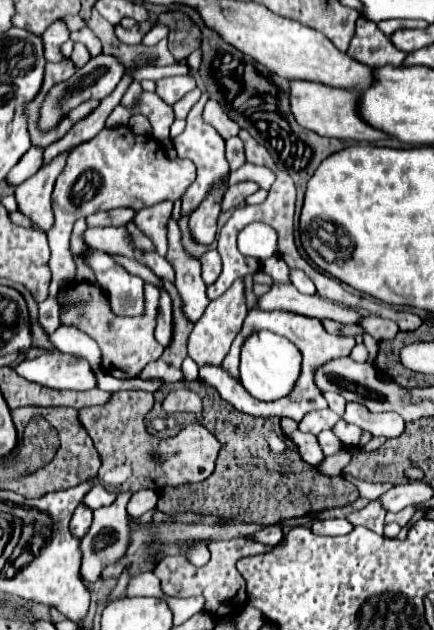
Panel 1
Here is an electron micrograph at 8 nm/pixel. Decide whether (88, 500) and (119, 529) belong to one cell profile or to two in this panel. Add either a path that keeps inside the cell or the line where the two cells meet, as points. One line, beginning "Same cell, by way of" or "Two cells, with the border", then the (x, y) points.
Two cells, with the border (93, 511), (102, 509), (106, 506), (111, 506), (114, 503), (114, 500), (116, 500), (117, 494)

